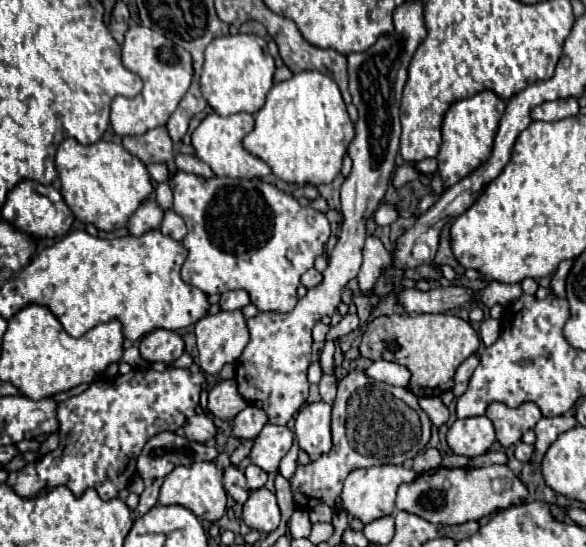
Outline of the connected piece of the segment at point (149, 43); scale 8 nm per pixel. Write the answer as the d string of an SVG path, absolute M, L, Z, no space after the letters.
M134 25L124 35L122 63L126 69L136 73L144 81L144 87L142 87L142 93L132 99L116 97L112 101L110 125L112 125L114 133L120 137L142 135L148 129L162 127L168 121L168 117L174 113L180 99L184 97L184 93L190 87L192 73L194 73L190 53L186 49L174 45L164 35L160 35L148 27L142 27L142 25Z

